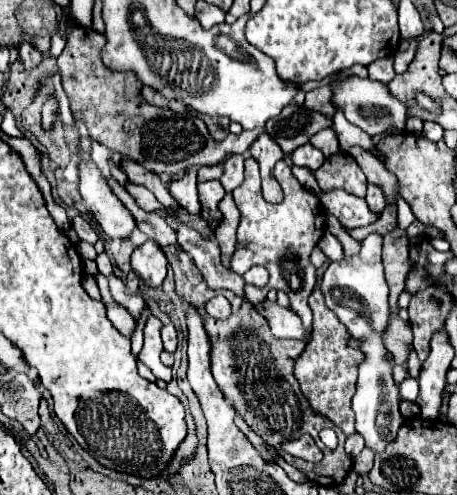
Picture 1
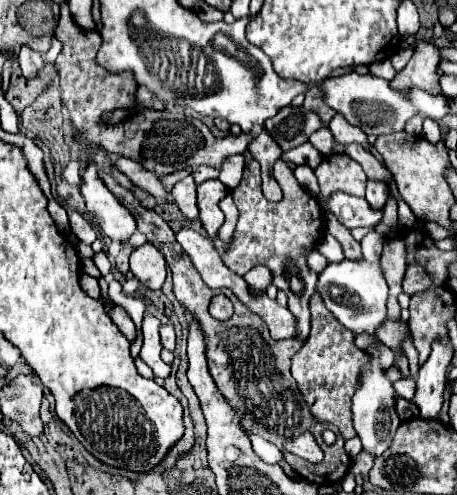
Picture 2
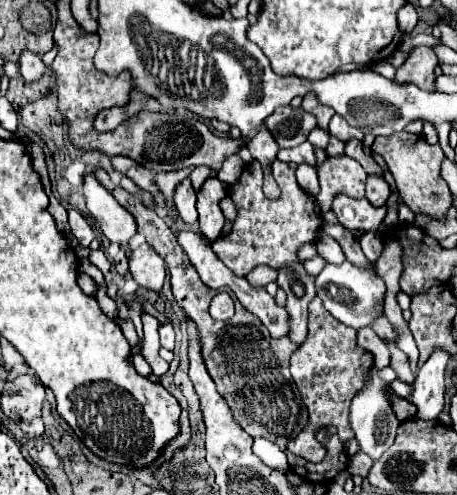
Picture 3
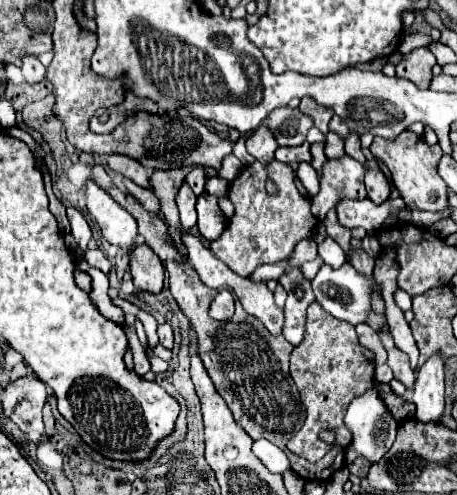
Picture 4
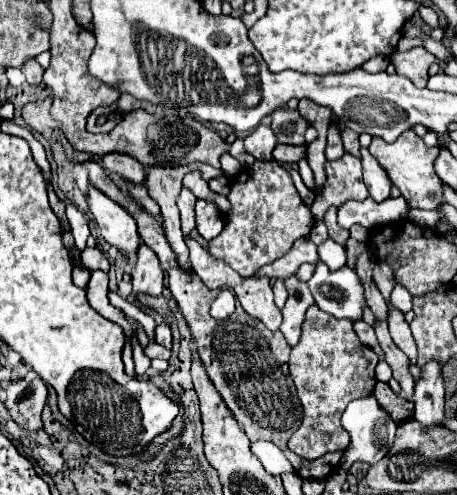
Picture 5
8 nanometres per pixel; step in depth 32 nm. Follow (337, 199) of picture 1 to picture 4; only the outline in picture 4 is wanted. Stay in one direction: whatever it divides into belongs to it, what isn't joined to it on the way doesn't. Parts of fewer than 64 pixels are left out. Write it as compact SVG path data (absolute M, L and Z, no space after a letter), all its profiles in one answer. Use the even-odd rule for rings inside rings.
M342 198L338 202L338 222L344 228L364 228L366 232L376 232L390 214L398 214L404 208L404 200L386 200L384 204L376 206L372 200L350 200Z

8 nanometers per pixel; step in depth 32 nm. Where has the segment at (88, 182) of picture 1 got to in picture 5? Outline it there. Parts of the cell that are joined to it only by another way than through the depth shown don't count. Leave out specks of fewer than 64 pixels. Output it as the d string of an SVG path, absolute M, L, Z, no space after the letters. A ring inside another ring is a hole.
M92 184L88 188L88 208L96 224L100 226L102 238L108 244L124 250L130 258L136 256L136 248L140 246L136 220L120 204L110 200L104 192L100 192Z

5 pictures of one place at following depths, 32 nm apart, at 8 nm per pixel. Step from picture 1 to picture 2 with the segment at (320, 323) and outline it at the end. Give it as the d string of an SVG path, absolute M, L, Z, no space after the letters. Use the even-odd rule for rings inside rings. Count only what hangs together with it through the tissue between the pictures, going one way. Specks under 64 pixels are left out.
M318 292L310 298L310 310L312 310L312 330L308 340L304 342L304 348L292 358L292 376L296 378L298 388L316 420L334 424L348 440L356 434L352 426L350 400L356 388L360 386L360 368L362 364L368 362L368 354L354 346L352 332L348 332L348 328L344 328L332 316L332 312L328 312L328 308L320 304Z

